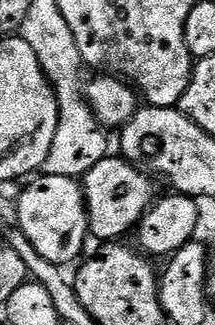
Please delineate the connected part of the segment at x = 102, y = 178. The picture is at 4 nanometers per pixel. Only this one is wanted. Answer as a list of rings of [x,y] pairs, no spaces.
[[[117,154],[106,156],[99,166],[91,166],[91,170],[83,178],[85,206],[89,210],[89,230],[101,242],[117,242],[129,231],[136,229],[141,220],[154,203],[154,181],[141,169]]]

